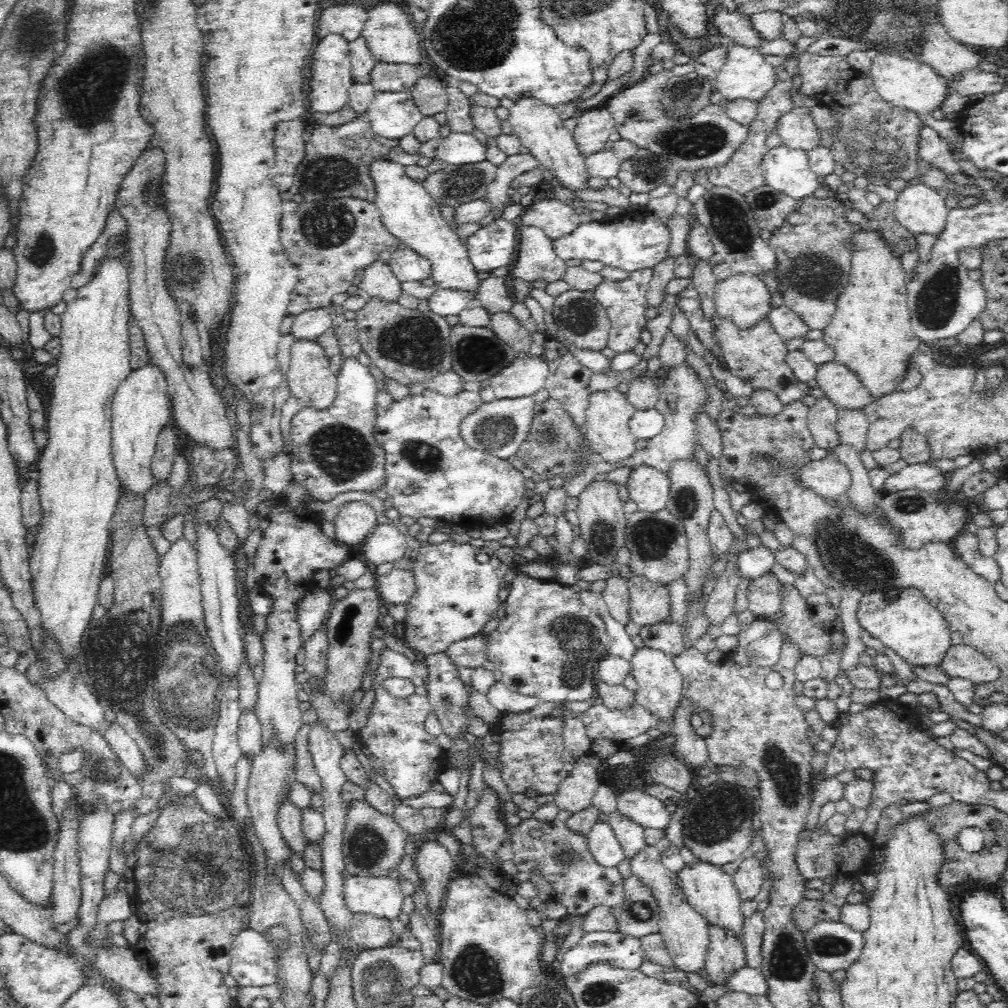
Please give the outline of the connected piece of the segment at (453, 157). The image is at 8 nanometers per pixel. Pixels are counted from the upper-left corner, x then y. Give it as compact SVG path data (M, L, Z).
M471 133L451 134L440 142L436 156L444 164L476 164L486 160L486 146L478 142Z

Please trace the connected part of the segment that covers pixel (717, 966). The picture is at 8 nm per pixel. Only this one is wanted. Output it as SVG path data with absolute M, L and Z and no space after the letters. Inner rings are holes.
M712 925L709 928L710 944L703 974L710 984L718 984L724 986L724 990L735 991L731 990L729 982L738 969L747 965L744 945L724 929Z

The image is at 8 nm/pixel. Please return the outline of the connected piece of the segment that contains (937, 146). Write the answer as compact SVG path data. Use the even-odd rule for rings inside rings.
M930 126L920 132L920 159L926 165L936 167L943 173L956 174L963 170L954 158L950 144Z

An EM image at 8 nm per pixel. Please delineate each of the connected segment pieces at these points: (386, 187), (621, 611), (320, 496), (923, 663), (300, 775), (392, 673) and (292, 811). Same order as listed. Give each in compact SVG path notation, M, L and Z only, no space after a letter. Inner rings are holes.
M376 161L371 166L371 177L376 187L375 206L381 213L381 220L388 233L429 262L429 276L435 282L435 289L446 289L468 293L471 305L477 305L476 298L481 283L475 266L456 231L452 230L441 216L441 208L428 194L422 183L406 174L405 166L396 161Z
M612 576L612 578L606 580L606 583L607 586L603 591L603 598L609 614L616 620L616 623L620 622L620 625L626 629L628 624L632 624L627 579L623 579L620 576Z
M343 357L343 364L337 374L337 393L334 402L325 411L316 411L312 407L303 407L291 419L291 427L289 433L291 434L291 473L293 474L293 482L304 485L306 492L316 500L328 502L338 494L343 492L371 492L373 493L378 488L381 488L385 483L385 458L384 453L381 452L380 446L376 445L376 439L372 436L372 428L376 422L376 380L368 370L368 367L360 364L356 357Z
M916 590L868 592L860 600L857 621L870 636L892 648L913 668L939 668L952 646L944 618Z
M302 723L295 738L295 778L300 784L304 785L310 792L316 794L323 794L323 786L321 778L314 766L312 755L308 751L308 734L310 732L310 725Z
M387 647L380 652L380 664L373 678L372 690L376 692L374 706L370 708L368 721L357 733L359 741L366 746L373 756L384 763L384 778L391 784L400 798L422 796L435 788L439 770L447 761L446 752L441 752L436 745L436 737L424 729L424 721L431 710L431 699L427 684L416 676L414 661L400 652ZM386 678L406 678L415 684L415 692L408 698L393 698L382 688Z
M289 798L279 808L279 827L286 845L294 854L299 854L303 858L309 842L303 834L301 818L300 809Z

